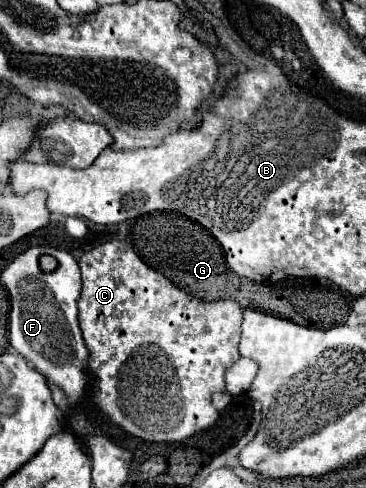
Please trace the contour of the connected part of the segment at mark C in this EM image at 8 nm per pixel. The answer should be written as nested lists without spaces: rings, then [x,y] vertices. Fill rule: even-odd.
[[[107,241],[83,253],[79,259],[83,291],[77,301],[79,327],[89,351],[93,405],[109,423],[149,443],[183,441],[211,427],[219,413],[211,407],[211,395],[225,391],[223,375],[239,359],[239,333],[243,309],[237,301],[199,301],[175,287],[165,275],[147,267],[125,241]]]

